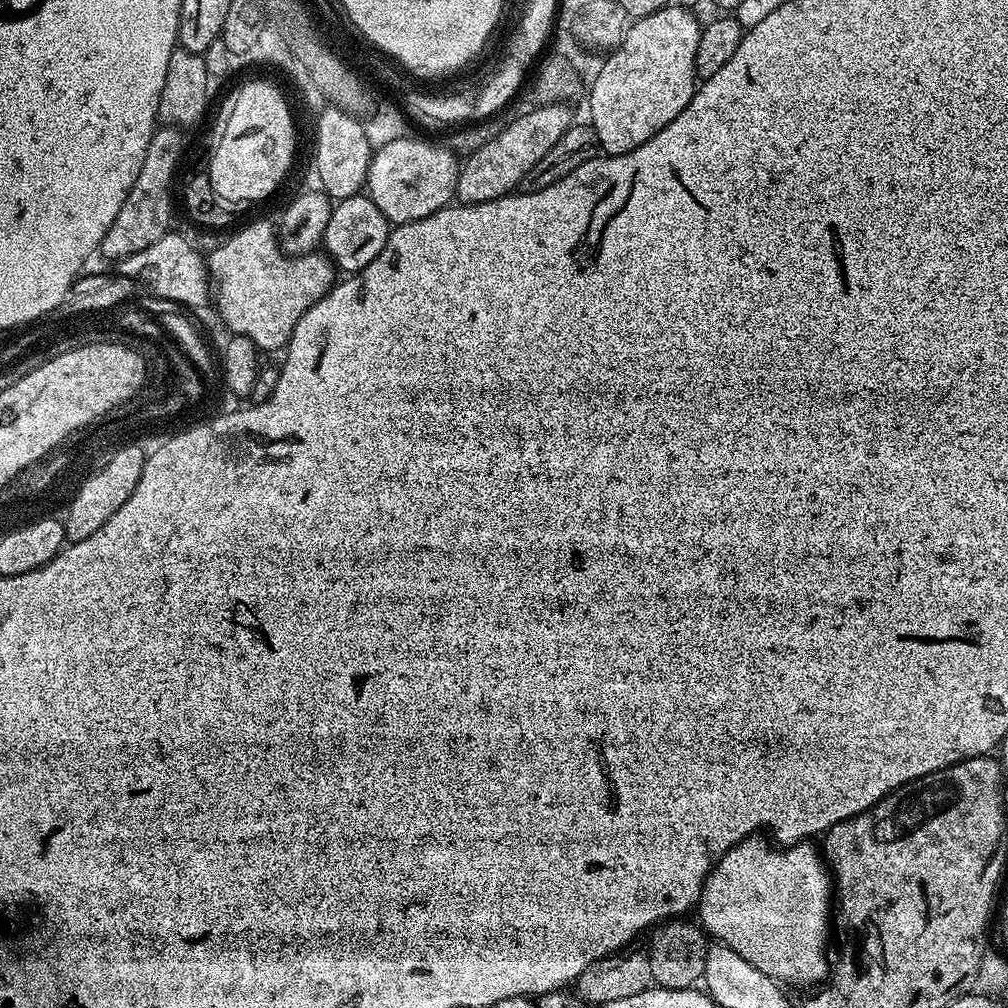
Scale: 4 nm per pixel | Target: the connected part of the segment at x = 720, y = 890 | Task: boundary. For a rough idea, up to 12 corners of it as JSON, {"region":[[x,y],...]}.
{"region":[[753,834],[698,924],[781,985],[830,972],[821,849]]}

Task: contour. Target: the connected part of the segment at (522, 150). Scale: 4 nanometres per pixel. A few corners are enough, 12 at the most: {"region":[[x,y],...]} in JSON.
{"region":[[538,106],[460,165],[455,199],[515,193],[572,128]]}

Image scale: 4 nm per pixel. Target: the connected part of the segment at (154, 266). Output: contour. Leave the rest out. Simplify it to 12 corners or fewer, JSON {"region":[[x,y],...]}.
{"region":[[170,230],[119,275],[177,306],[210,300],[205,257]]}

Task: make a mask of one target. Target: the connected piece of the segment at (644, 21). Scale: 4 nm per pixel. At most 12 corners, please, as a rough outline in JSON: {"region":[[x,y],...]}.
{"region":[[634,21],[586,94],[607,155],[686,110],[701,21]]}

